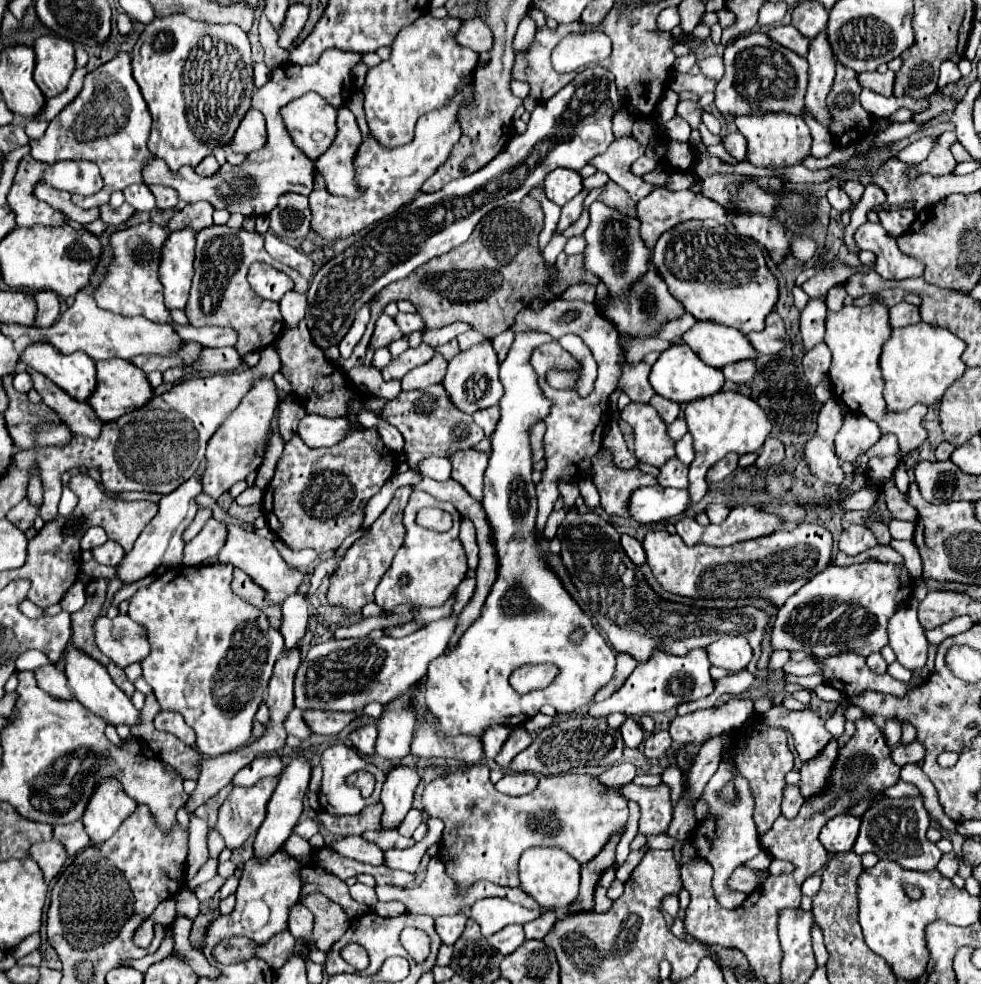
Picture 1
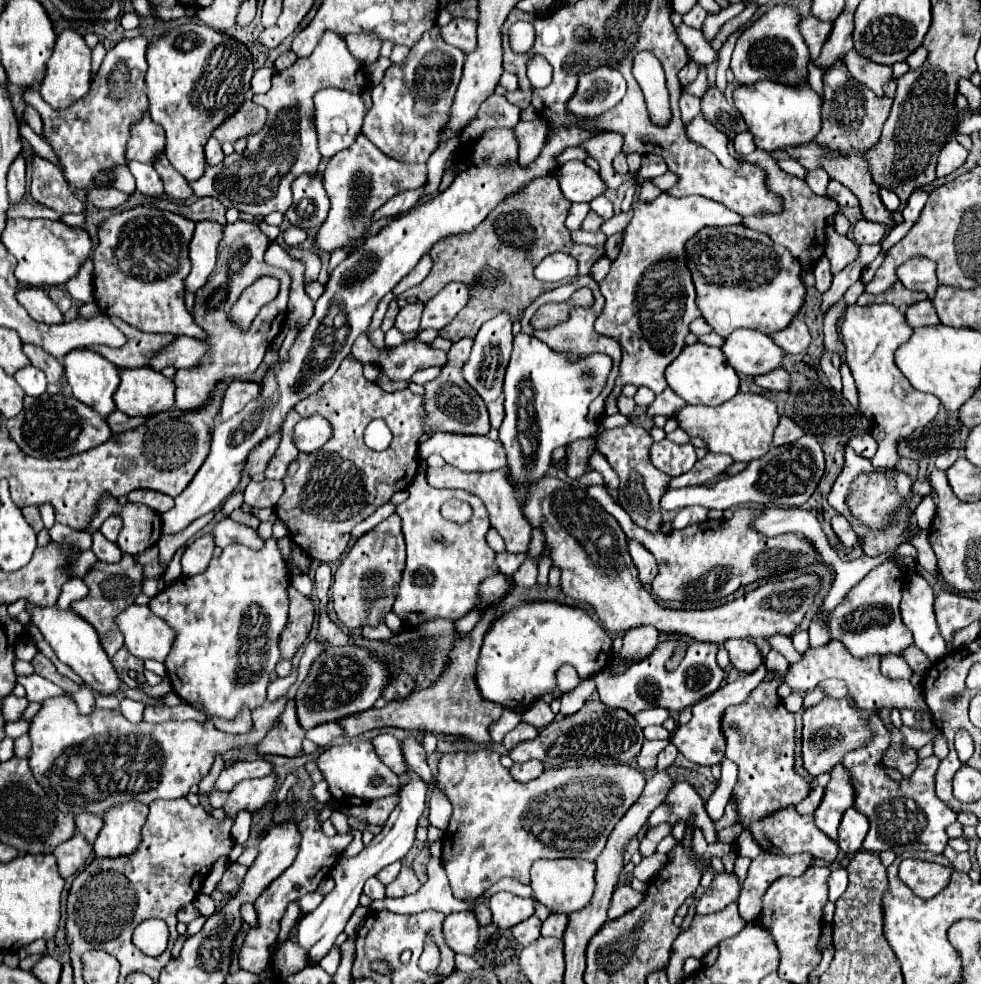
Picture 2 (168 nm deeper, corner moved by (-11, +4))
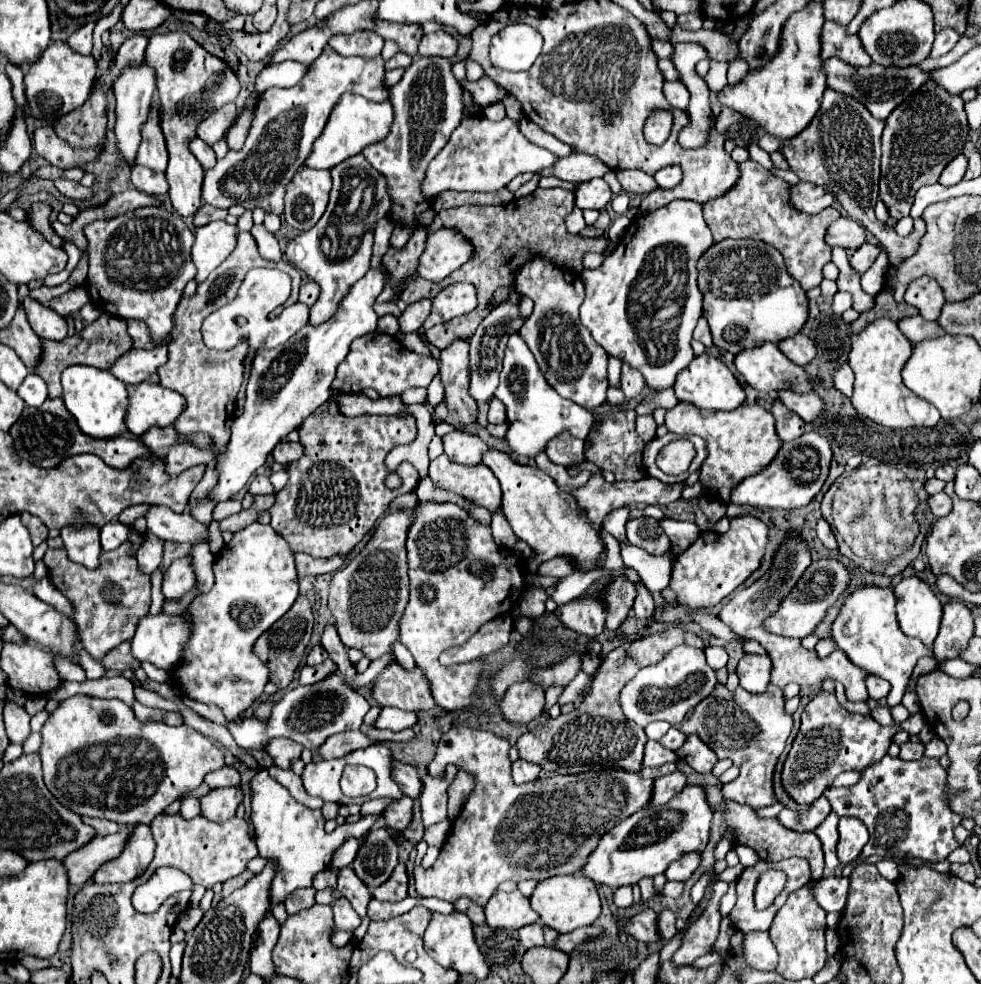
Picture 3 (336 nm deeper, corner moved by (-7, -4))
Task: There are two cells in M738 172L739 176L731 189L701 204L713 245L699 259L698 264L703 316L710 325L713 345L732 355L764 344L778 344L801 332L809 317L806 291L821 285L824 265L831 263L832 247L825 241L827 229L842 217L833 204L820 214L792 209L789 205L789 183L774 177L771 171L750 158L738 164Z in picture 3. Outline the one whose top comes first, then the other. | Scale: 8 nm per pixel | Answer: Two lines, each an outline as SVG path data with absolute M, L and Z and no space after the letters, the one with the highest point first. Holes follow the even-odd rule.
M747 159L738 164L739 176L735 185L719 197L702 203L703 218L713 238L713 244L725 239L756 239L769 243L784 257L786 271L792 275L804 291L819 287L823 280L823 268L831 263L832 247L825 241L828 227L841 219L834 205L820 214L808 214L792 209L789 205L789 183L771 175L760 163Z
M725 239L713 244L699 259L698 286L703 295L703 316L710 325L713 345L732 355L764 344L778 344L801 332L809 317L809 299L800 283L788 274L780 251L762 240Z

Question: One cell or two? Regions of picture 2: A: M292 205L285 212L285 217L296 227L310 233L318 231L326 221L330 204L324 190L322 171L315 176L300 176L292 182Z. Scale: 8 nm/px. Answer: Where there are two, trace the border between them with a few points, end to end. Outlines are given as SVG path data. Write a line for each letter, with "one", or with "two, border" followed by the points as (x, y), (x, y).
A: one

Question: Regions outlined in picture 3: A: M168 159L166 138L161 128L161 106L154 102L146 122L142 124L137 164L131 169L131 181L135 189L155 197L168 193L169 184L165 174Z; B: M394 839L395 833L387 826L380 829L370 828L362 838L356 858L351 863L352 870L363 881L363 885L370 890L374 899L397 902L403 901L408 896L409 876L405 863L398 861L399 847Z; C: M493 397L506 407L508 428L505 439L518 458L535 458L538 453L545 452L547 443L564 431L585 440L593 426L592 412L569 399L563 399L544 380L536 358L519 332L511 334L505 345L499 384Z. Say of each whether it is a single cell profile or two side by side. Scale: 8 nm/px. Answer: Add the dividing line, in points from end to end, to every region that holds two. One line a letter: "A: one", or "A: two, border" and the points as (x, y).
A: two, border (137, 164), (151, 168), (164, 172)
B: two, border (399, 862), (395, 865), (389, 876), (371, 892)
C: one

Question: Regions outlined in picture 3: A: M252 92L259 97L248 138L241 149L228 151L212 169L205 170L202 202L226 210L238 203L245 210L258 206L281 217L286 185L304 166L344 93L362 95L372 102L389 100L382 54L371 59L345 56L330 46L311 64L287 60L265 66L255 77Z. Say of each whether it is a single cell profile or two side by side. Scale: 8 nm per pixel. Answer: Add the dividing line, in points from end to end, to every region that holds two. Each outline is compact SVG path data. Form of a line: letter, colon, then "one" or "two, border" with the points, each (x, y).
A: two, border (311, 64), (307, 72), (296, 84), (289, 87), (272, 86), (258, 95)

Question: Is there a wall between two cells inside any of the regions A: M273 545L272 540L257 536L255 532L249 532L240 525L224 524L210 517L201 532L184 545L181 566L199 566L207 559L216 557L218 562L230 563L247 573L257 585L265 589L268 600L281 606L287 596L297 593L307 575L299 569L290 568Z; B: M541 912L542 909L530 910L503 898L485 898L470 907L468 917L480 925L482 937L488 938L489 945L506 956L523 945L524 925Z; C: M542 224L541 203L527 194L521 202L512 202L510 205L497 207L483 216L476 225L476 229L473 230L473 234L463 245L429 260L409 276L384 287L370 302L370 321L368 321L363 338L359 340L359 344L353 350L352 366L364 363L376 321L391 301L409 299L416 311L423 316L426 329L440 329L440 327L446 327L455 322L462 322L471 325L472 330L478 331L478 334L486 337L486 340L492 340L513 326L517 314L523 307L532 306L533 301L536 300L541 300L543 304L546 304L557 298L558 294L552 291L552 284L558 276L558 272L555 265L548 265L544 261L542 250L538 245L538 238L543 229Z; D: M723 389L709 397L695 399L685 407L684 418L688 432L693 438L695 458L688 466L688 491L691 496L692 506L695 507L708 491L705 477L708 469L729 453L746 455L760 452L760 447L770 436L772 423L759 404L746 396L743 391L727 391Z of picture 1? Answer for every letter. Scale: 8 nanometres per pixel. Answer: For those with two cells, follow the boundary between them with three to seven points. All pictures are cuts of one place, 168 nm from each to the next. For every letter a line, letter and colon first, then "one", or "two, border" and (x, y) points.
A: two, border (225, 524), (225, 540), (218, 550), (218, 557)
B: two, border (523, 926), (520, 923), (507, 924), (488, 938)
C: one
D: one

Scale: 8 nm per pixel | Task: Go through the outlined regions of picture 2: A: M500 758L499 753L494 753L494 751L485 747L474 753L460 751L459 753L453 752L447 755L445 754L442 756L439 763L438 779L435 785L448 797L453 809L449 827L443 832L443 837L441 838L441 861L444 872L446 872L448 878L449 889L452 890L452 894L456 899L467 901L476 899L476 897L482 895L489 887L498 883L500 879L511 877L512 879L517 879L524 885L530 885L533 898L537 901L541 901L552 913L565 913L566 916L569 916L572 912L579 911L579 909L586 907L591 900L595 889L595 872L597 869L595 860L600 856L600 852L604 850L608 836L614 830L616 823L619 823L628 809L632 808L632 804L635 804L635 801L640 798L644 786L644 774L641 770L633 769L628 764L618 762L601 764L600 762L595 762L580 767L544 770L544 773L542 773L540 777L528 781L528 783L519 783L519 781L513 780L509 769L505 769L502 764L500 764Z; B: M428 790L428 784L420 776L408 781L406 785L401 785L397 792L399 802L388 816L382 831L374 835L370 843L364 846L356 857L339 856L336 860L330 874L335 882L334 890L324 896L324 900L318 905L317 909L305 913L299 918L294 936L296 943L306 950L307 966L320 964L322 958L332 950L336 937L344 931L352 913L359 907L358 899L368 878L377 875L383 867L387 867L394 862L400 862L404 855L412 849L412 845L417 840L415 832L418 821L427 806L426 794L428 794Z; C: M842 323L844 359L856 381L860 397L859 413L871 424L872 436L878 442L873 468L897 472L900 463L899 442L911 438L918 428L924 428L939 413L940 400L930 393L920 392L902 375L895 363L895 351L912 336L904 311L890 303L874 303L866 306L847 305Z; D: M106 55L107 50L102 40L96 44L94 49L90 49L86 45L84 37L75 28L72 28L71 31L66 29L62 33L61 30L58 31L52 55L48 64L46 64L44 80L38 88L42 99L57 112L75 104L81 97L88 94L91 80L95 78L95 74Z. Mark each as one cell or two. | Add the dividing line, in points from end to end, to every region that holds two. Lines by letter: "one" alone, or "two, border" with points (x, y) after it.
A: two, border (594, 862), (578, 857), (538, 858), (529, 868), (530, 884)
B: one
C: one
D: two, border (91, 49), (90, 76), (92, 78)

